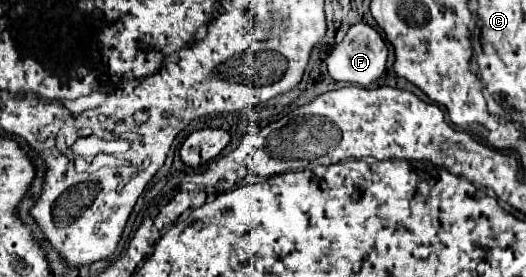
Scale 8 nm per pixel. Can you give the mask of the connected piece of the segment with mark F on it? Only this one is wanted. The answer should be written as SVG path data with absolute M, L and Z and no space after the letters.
M353 24L345 38L333 46L333 50L327 56L327 70L329 76L337 82L349 82L349 84L359 84L359 86L369 86L375 82L383 72L387 64L387 44L381 38L381 34L371 28L369 24Z

